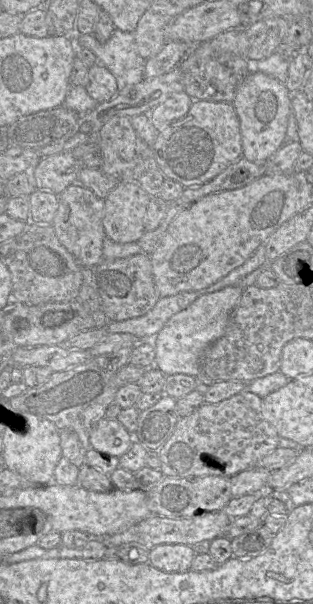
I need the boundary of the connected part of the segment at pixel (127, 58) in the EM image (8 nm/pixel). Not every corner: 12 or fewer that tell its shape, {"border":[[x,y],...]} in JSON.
{"border":[[115,29],[105,43],[94,34],[74,34],[77,47],[121,85],[145,78],[147,60],[133,32]]}

